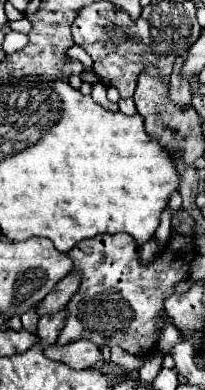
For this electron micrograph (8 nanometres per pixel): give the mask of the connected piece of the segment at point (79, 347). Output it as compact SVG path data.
M77 341L71 345L47 345L43 349L47 359L55 359L61 363L67 363L73 369L97 369L101 367L105 361L101 357L101 351L97 345L91 345L91 341Z

